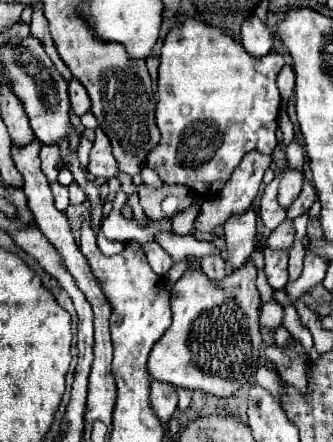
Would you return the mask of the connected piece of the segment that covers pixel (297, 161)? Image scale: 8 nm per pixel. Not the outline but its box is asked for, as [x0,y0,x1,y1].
[285,138,304,170]

